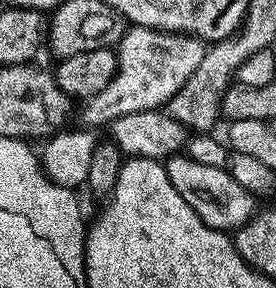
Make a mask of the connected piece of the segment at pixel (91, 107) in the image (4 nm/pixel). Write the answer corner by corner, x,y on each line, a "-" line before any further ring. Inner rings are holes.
128,27
117,45
119,65
113,74
113,82
101,90
101,94
93,94
93,98
82,101
77,112
77,120
84,129
106,129
115,119
124,118
127,114
141,111
162,109
189,82
193,70
205,58
208,45
184,32
162,32
156,28

